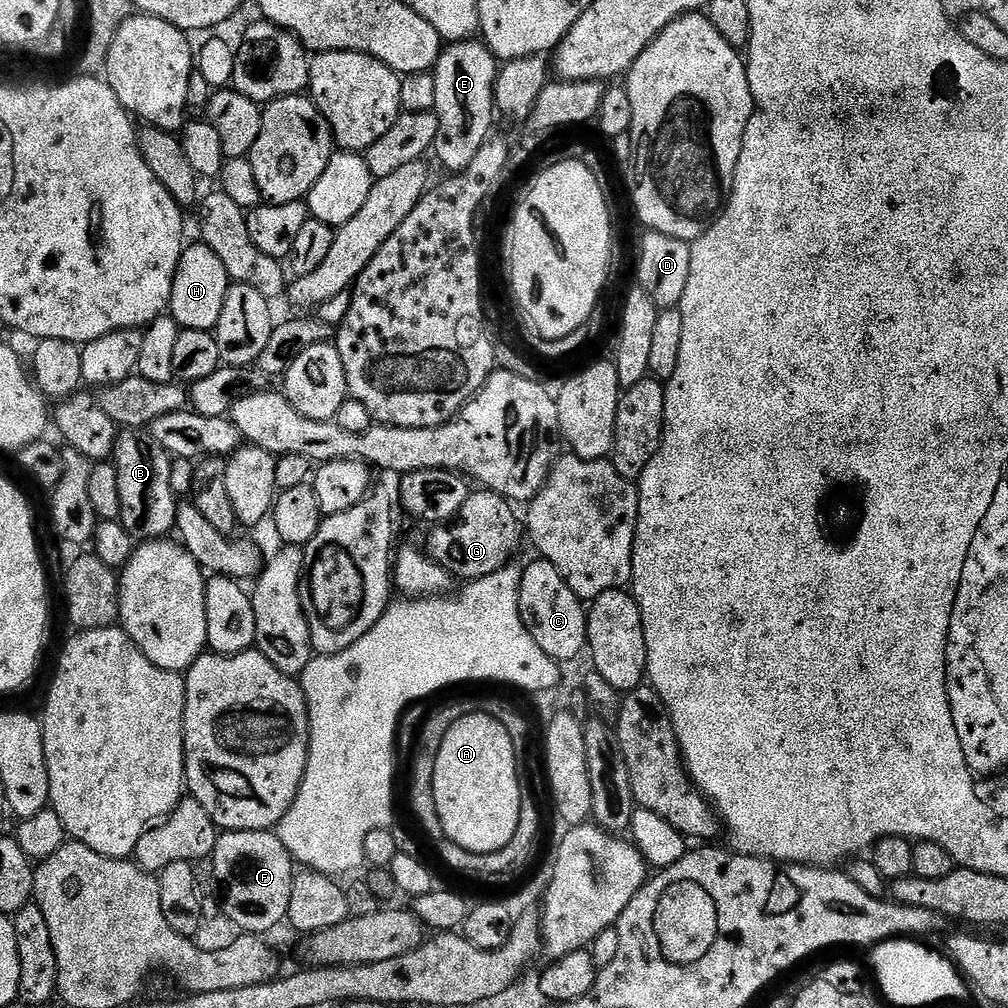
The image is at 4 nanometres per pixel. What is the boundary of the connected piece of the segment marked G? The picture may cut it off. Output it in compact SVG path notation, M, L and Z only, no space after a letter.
M476 490L469 495L468 501L462 506L462 510L456 515L456 519L449 520L439 526L433 527L428 536L428 548L426 555L435 564L441 564L447 572L451 572L453 577L467 582L477 580L483 576L489 576L504 568L513 559L512 556L520 548L520 536L522 540L522 520L516 517L516 512L511 503L505 500L496 492L487 490Z

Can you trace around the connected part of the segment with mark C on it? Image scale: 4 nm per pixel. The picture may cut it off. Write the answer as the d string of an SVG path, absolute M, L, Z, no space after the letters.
M535 559L523 565L518 594L522 622L526 630L530 630L530 638L538 642L542 654L557 662L576 660L580 655L585 655L588 646L588 608L585 601L580 600L574 590L570 590L566 578L562 578L554 562Z

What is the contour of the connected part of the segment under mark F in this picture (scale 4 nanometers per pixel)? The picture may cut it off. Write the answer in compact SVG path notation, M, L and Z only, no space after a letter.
M242 830L241 832L221 831L216 838L216 849L211 858L214 862L215 883L222 893L223 915L226 920L240 927L244 934L268 934L271 928L282 925L288 919L290 910L290 890L294 875L294 861L286 846L275 831Z

